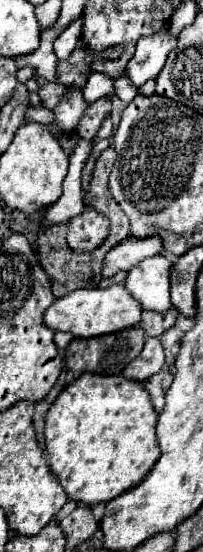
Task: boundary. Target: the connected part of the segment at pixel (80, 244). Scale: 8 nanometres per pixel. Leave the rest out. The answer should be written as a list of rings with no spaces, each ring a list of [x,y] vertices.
[[[84,209],[78,217],[70,219],[66,241],[74,251],[96,249],[108,235],[108,219],[94,209]]]

